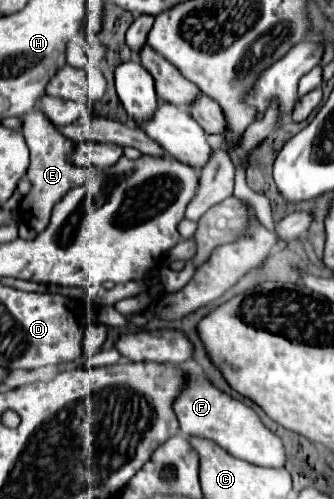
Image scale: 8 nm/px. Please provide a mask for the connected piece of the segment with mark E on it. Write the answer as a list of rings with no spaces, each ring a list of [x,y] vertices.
[[[32,110],[24,114],[20,130],[30,148],[30,168],[26,176],[32,182],[30,194],[26,194],[22,200],[22,210],[24,210],[22,220],[36,232],[42,232],[50,222],[52,208],[66,196],[68,190],[72,190],[74,186],[86,184],[90,174],[98,174],[98,168],[74,166],[70,162],[70,154],[74,152],[74,142],[66,138],[62,132],[58,132],[58,128],[50,122],[50,118],[46,118],[40,110]]]

